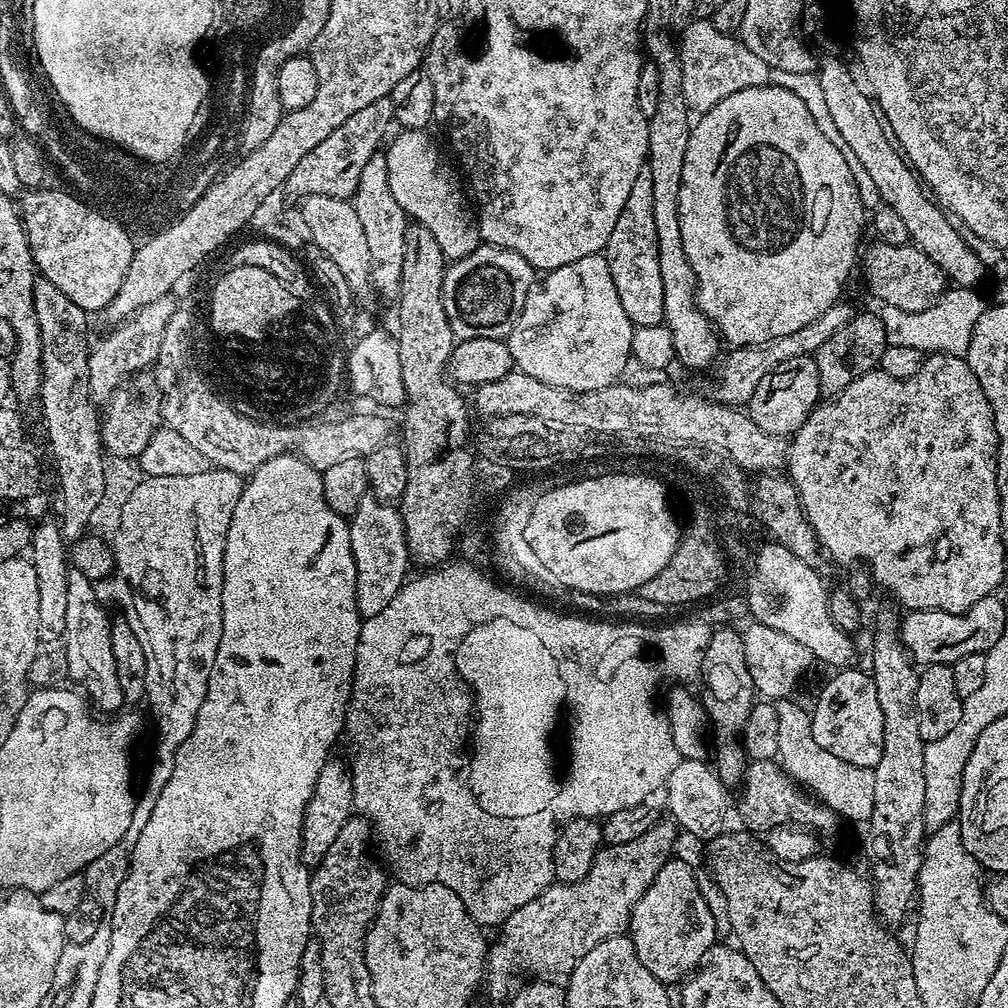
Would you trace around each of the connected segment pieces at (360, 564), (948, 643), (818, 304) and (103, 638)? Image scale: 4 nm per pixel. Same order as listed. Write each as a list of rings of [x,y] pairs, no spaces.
[[[369,494],[362,498],[358,510],[348,524],[350,530],[350,550],[354,554],[356,567],[356,605],[361,617],[382,614],[390,606],[390,598],[400,592],[402,585],[409,579],[408,543],[404,534],[404,523],[399,507],[376,499]]]
[[[993,594],[974,602],[970,610],[962,614],[950,614],[938,610],[912,610],[908,617],[900,620],[900,641],[904,649],[917,665],[953,664],[958,658],[966,658],[966,654],[986,653],[1002,634],[1006,627],[1004,620],[1004,604],[999,595]]]
[[[771,82],[761,88],[738,90],[738,94],[722,98],[693,123],[690,146],[686,146],[686,163],[682,165],[678,226],[682,230],[682,250],[686,250],[686,258],[690,258],[690,266],[694,270],[696,305],[712,321],[717,333],[727,343],[729,340],[729,345],[745,348],[748,344],[761,344],[767,340],[782,338],[786,334],[794,334],[794,330],[802,330],[802,326],[814,322],[814,318],[818,318],[832,304],[837,303],[841,299],[840,291],[843,290],[852,267],[855,264],[857,267],[858,253],[861,251],[860,231],[864,224],[866,228],[866,209],[858,194],[858,186],[854,186],[854,174],[850,174],[841,152],[834,147],[834,142],[830,142],[830,138],[826,138],[826,134],[818,130],[810,110],[806,110],[806,102],[802,102],[798,94],[779,88]]]
[[[69,567],[68,578],[66,626],[62,639],[68,667],[68,680],[73,685],[81,684],[81,686],[76,686],[83,689],[87,699],[95,707],[97,704],[102,711],[108,712],[104,714],[119,713],[116,711],[122,706],[125,707],[126,701],[118,678],[118,666],[114,662],[113,617],[108,616],[107,610],[100,605],[100,600],[92,589],[95,588],[93,581],[88,580],[86,574],[82,574],[82,570]]]

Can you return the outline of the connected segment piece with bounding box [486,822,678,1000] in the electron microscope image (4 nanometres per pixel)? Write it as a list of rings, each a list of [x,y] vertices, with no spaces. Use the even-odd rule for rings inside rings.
[[[657,822],[630,842],[601,847],[599,854],[594,858],[594,866],[590,866],[590,871],[586,873],[586,878],[582,878],[582,882],[554,882],[542,894],[538,894],[534,902],[526,902],[526,906],[514,910],[514,914],[507,916],[499,929],[500,940],[491,941],[486,957],[486,988],[488,984],[489,994],[500,1000],[517,987],[521,978],[560,978],[556,976],[570,974],[574,966],[578,966],[578,962],[582,962],[582,958],[586,958],[586,954],[590,954],[590,950],[598,946],[598,942],[606,942],[606,938],[625,935],[634,906],[638,906],[638,898],[646,894],[658,870],[662,870],[662,866],[666,866],[666,862],[673,859],[672,847],[676,844],[678,828],[675,823],[667,823]]]

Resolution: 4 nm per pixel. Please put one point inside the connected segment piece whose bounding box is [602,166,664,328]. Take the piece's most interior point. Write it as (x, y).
(632, 253)

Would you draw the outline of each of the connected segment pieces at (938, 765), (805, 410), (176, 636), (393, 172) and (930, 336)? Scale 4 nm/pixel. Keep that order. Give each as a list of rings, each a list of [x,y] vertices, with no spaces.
[[[986,676],[986,682],[974,694],[963,697],[962,715],[958,718],[958,726],[950,730],[943,738],[930,740],[924,746],[924,827],[928,830],[941,827],[957,819],[960,811],[960,795],[962,794],[962,774],[966,770],[966,762],[970,762],[970,754],[974,750],[974,742],[978,742],[978,734],[990,726],[990,722],[998,722],[996,717],[996,676]]]
[[[810,356],[789,358],[782,366],[774,366],[762,382],[758,382],[758,390],[748,399],[746,411],[748,417],[766,434],[774,434],[781,438],[791,437],[806,422],[808,415],[821,403],[820,379],[815,359]]]
[[[210,466],[202,474],[150,476],[142,480],[122,506],[117,536],[111,542],[112,556],[116,559],[114,572],[117,577],[120,575],[125,590],[129,592],[126,619],[138,642],[142,642],[142,654],[146,658],[144,695],[147,703],[152,703],[152,712],[157,716],[148,777],[144,780],[144,789],[139,789],[132,815],[133,833],[140,832],[146,818],[150,818],[150,810],[154,810],[154,802],[170,778],[176,751],[195,726],[198,710],[206,698],[214,654],[222,638],[226,534],[230,530],[230,518],[234,518],[234,506],[238,506],[238,498],[242,498],[245,483],[245,477],[215,466]]]
[[[404,130],[399,134],[401,136],[394,137],[392,145],[390,140],[386,148],[390,191],[394,198],[398,198],[398,206],[402,206],[402,210],[409,213],[415,223],[426,226],[426,230],[434,234],[438,246],[442,246],[449,261],[461,260],[482,243],[477,213],[465,189],[460,189],[444,173],[444,168],[440,165],[440,152],[436,149],[435,142],[427,136],[429,133],[424,130]]]
[[[952,286],[929,308],[917,312],[898,310],[898,306],[889,304],[883,305],[878,315],[882,318],[888,343],[894,346],[914,346],[914,350],[925,354],[949,352],[952,356],[967,357],[974,326],[978,326],[978,318],[982,318],[986,307],[986,301],[978,293],[976,288]]]

